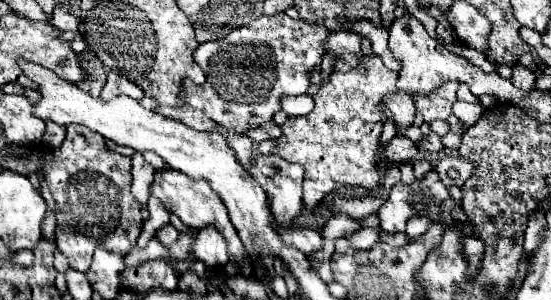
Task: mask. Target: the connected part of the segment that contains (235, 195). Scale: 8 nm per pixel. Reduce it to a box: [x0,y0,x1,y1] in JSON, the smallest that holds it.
[18,60,278,238]

